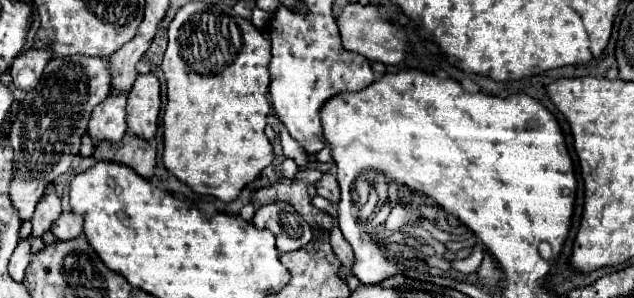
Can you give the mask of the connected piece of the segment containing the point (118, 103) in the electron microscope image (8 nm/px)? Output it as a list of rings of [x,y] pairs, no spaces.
[[[110,93],[92,111],[88,133],[94,145],[98,141],[120,141],[126,133],[126,93]]]

